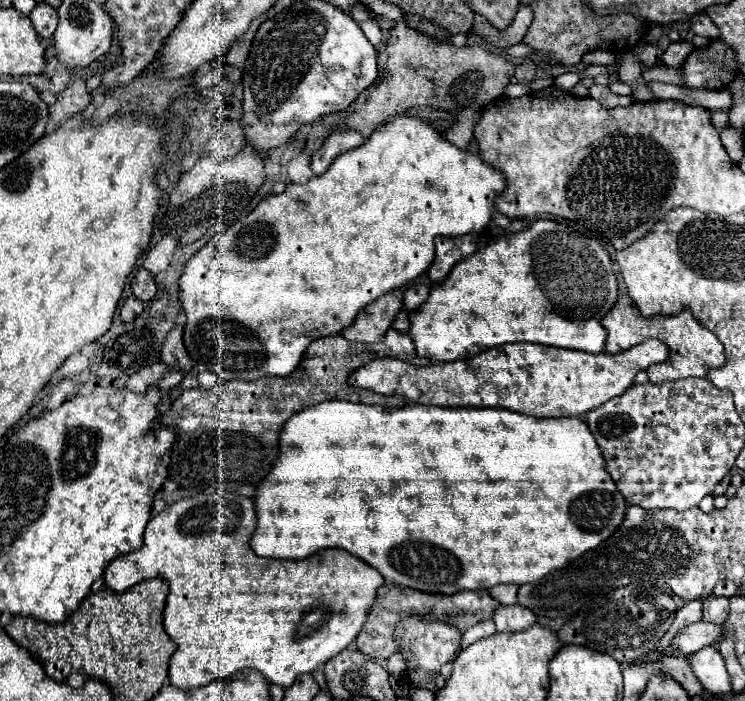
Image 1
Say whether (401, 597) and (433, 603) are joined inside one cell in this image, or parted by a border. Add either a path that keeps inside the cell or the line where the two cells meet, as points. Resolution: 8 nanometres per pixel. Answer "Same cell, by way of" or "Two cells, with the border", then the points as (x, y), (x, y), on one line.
Same cell, by way of (416, 600)

